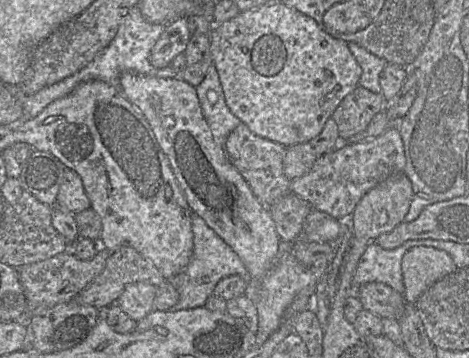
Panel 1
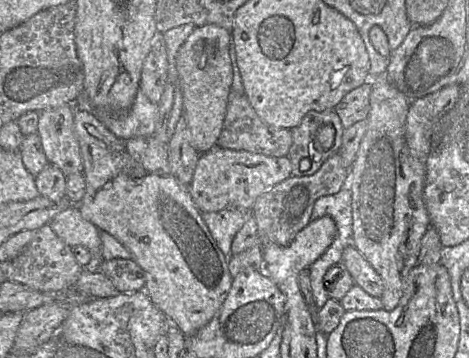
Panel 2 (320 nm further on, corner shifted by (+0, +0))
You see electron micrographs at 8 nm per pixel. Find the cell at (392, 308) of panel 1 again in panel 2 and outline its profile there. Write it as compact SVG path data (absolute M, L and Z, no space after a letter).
M353 244L344 249L342 263L351 274L355 284L369 295L381 298L383 282L380 275Z

